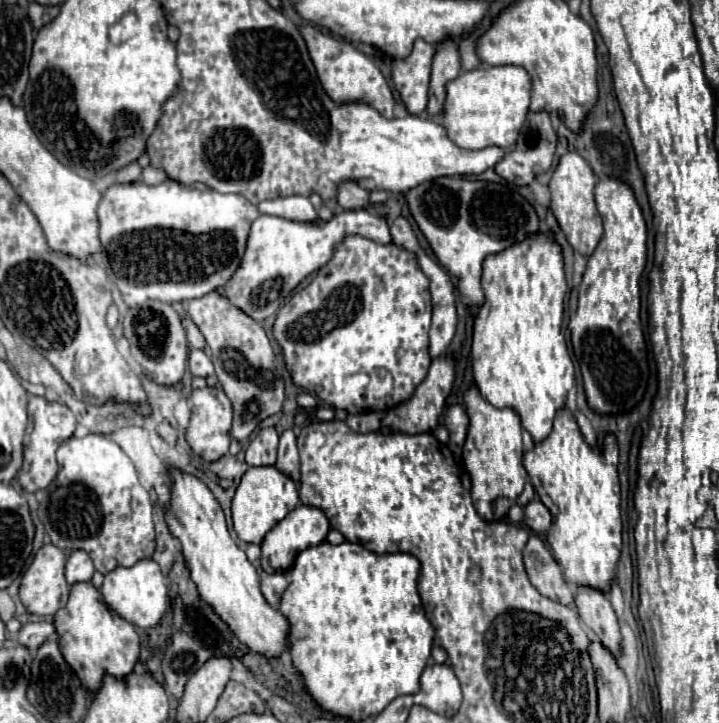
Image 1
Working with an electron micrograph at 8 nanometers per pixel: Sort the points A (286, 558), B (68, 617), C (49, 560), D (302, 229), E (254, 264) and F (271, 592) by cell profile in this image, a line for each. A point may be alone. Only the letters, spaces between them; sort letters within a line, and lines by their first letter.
A
B
C
D E
F

